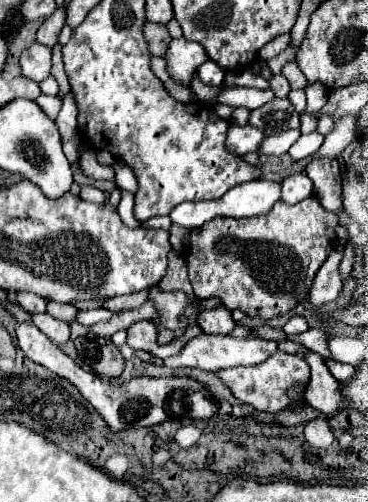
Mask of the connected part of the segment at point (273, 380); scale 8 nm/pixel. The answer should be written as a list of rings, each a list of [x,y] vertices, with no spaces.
[[[277,351],[265,363],[259,363],[259,365],[253,365],[253,367],[229,367],[225,371],[217,371],[215,375],[231,389],[231,393],[241,403],[247,403],[257,411],[279,413],[283,409],[287,409],[287,405],[289,405],[287,389],[293,383],[307,383],[309,381],[309,367],[307,367],[307,361],[301,355]]]

